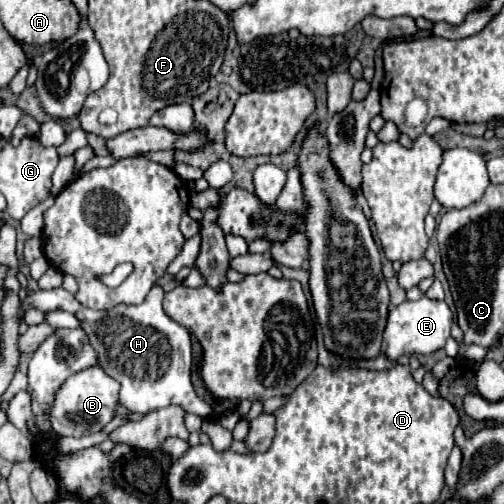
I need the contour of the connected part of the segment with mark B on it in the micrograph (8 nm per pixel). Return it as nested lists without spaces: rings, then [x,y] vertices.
[[[93,366],[79,374],[73,374],[61,386],[61,390],[57,392],[55,402],[53,402],[51,424],[57,434],[79,438],[85,434],[85,428],[87,428],[87,434],[101,432],[117,416],[117,408],[119,408],[119,382],[115,378],[107,376],[107,372],[103,372],[103,368]]]

